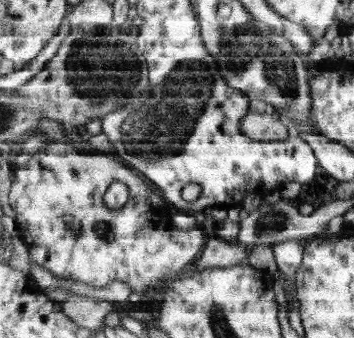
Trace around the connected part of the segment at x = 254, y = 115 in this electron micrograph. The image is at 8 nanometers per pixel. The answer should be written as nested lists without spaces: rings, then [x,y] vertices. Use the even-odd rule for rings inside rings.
[[[248,110],[248,114],[240,120],[242,133],[262,142],[288,140],[288,136],[292,135],[289,125],[270,110],[262,114]]]

